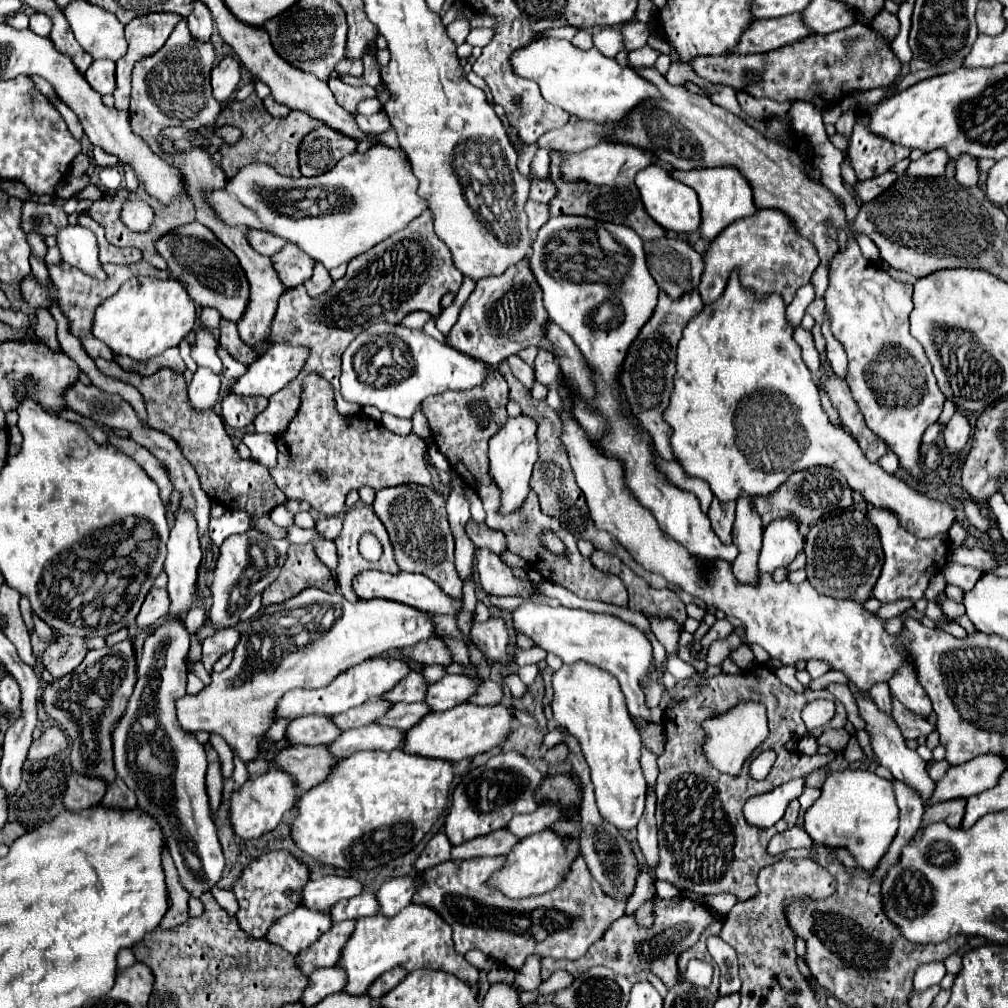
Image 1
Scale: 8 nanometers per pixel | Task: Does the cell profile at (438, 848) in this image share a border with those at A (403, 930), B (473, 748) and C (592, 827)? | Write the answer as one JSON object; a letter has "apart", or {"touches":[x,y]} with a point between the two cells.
{"A":"apart","B":"apart","C":"apart"}

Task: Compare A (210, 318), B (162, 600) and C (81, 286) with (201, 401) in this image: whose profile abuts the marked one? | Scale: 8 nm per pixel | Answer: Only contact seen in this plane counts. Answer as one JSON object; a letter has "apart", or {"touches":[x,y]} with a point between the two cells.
{"A":"apart","B":"apart","C":"apart"}

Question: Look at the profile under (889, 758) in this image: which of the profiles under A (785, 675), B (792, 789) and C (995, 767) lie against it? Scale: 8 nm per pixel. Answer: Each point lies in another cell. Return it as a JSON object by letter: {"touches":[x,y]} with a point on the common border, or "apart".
{"A":"apart","B":"apart","C":{"touches":[931,792]}}

